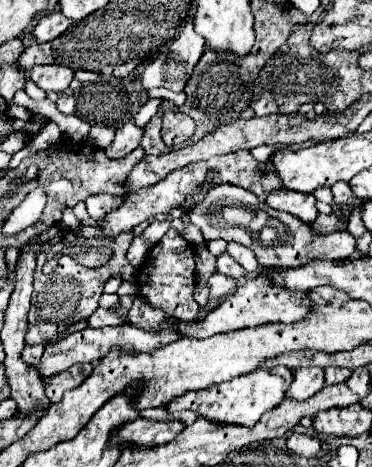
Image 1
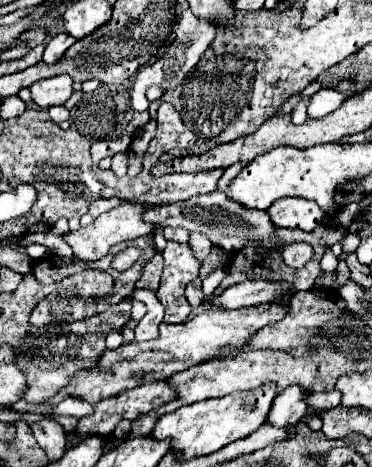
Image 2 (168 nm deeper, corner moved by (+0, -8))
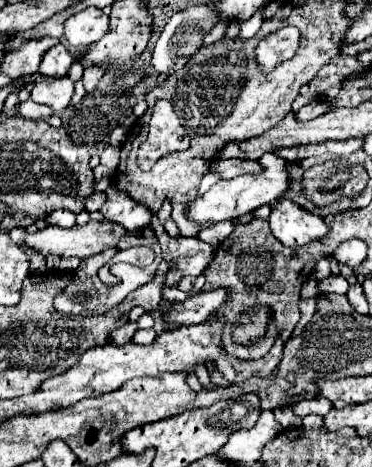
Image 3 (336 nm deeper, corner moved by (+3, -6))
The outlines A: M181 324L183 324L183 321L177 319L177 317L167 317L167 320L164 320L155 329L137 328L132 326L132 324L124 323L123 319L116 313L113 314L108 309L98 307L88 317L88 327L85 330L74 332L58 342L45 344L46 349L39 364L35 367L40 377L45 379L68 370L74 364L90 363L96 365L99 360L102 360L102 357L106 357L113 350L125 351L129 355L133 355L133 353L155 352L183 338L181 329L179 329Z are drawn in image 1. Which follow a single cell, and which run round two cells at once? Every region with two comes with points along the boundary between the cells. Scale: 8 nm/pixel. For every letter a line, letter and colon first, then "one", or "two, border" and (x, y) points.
A: two, border (123, 322), (121, 325), (88, 327)

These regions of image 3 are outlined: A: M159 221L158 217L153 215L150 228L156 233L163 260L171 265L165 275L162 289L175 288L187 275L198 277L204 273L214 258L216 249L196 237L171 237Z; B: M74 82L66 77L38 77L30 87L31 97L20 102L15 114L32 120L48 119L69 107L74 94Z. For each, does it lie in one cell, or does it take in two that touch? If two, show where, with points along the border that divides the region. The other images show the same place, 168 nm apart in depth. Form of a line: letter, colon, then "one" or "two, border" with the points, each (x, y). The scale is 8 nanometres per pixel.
A: one
B: two, border (29, 99), (48, 105), (54, 112)

